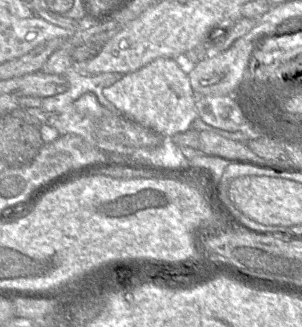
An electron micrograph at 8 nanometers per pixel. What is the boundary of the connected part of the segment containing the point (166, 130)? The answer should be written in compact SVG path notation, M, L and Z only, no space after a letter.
M157 58L134 72L123 74L114 84L104 88L102 94L124 117L155 131L162 137L172 137L187 131L198 117L195 92L188 78L187 65L182 60Z

